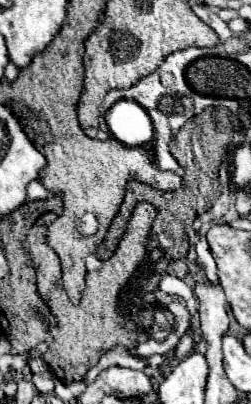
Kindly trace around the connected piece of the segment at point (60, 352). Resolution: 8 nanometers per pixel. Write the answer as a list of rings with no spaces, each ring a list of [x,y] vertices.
[[[139,202],[129,218],[127,230],[119,242],[119,248],[115,250],[115,254],[103,261],[101,270],[97,272],[89,272],[87,274],[87,286],[83,292],[81,302],[75,306],[69,302],[63,284],[61,284],[61,268],[59,268],[59,258],[55,254],[55,250],[51,250],[47,246],[47,222],[53,222],[57,216],[53,212],[41,214],[37,218],[37,222],[33,224],[33,228],[27,234],[25,240],[25,248],[33,260],[33,266],[37,270],[37,288],[41,298],[47,302],[47,306],[51,308],[51,312],[57,318],[57,326],[59,326],[59,336],[53,338],[51,346],[49,346],[49,369],[59,380],[81,380],[85,376],[85,372],[97,364],[97,360],[101,358],[101,354],[105,354],[107,350],[115,348],[115,346],[123,346],[123,348],[133,348],[139,340],[141,340],[141,332],[131,332],[123,326],[123,322],[119,322],[119,310],[117,310],[117,298],[121,288],[127,284],[127,280],[133,276],[133,272],[137,270],[137,266],[141,264],[141,260],[147,254],[147,238],[149,238],[149,230],[151,224],[155,220],[157,212],[149,202]]]

